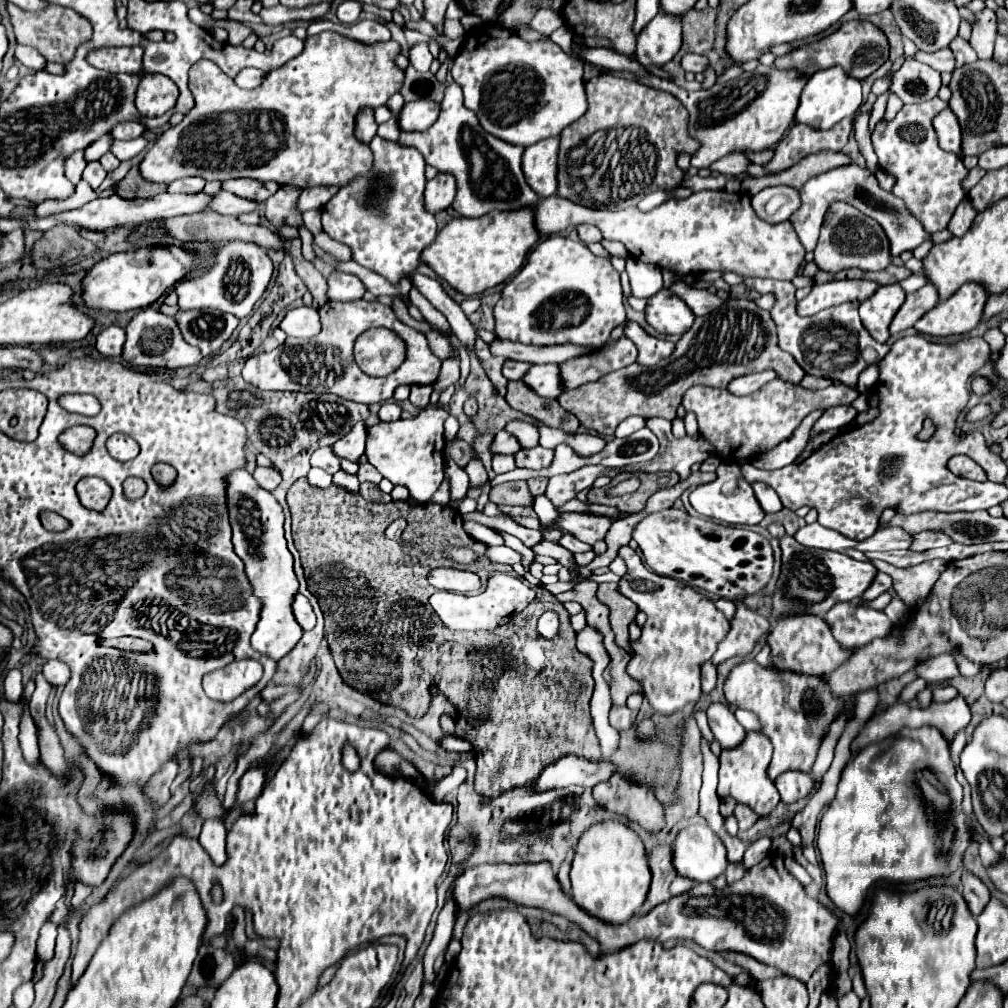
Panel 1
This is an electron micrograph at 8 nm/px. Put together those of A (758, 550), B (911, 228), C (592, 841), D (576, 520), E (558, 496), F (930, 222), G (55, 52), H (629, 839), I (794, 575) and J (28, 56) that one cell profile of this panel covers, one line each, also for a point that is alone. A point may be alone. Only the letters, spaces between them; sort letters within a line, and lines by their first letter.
A
B
C H
D
E
F
G
I
J

